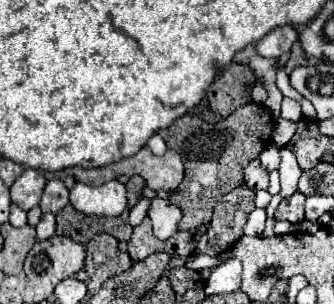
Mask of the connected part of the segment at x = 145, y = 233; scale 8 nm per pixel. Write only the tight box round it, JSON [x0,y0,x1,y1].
[128,218,190,262]

